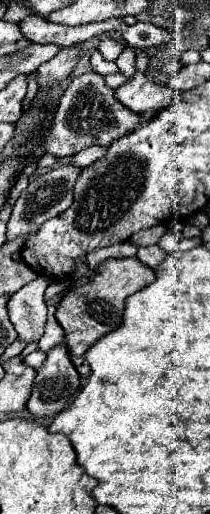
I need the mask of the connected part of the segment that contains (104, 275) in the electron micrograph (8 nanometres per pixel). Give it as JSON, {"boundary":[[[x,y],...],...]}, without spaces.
{"boundary":[[[113,258],[113,260],[105,260],[97,266],[95,278],[91,278],[89,282],[69,290],[63,296],[63,300],[57,306],[55,318],[65,332],[65,342],[67,342],[69,354],[71,354],[71,362],[77,368],[77,372],[81,374],[83,380],[87,380],[89,372],[91,372],[89,364],[85,360],[87,348],[93,342],[97,342],[101,336],[105,336],[107,332],[115,330],[121,324],[127,296],[131,296],[133,292],[149,286],[153,280],[155,280],[153,268],[145,266],[137,258]]]}

